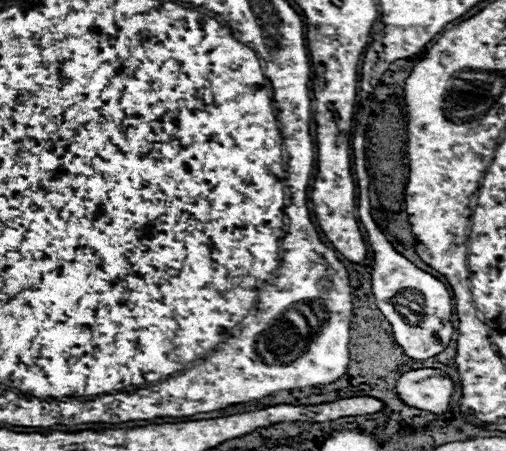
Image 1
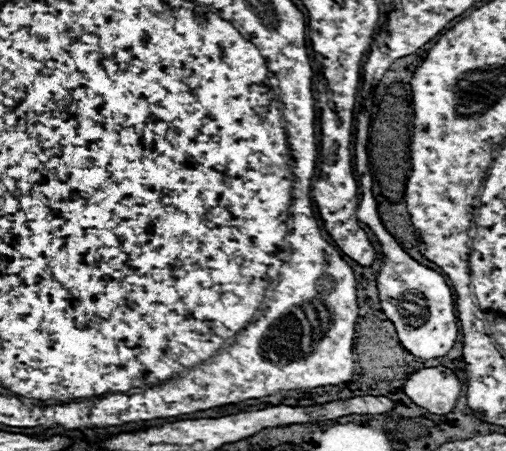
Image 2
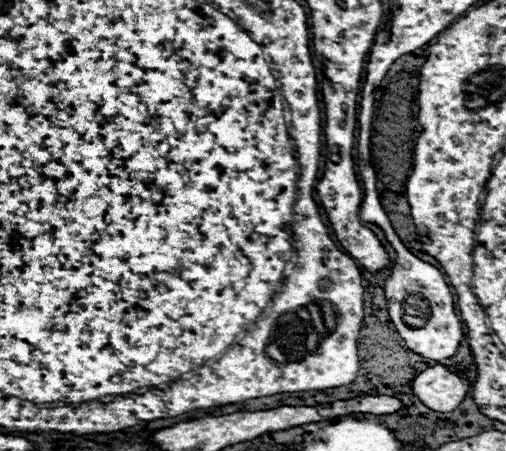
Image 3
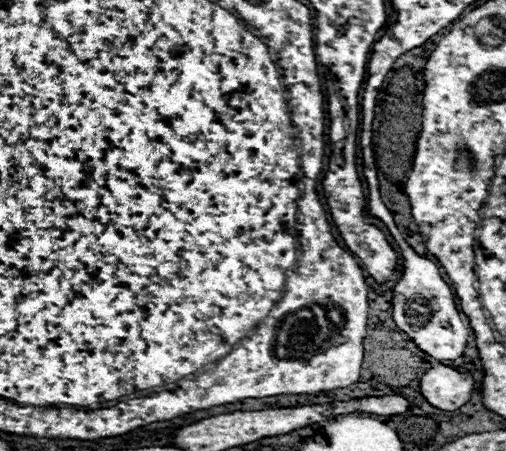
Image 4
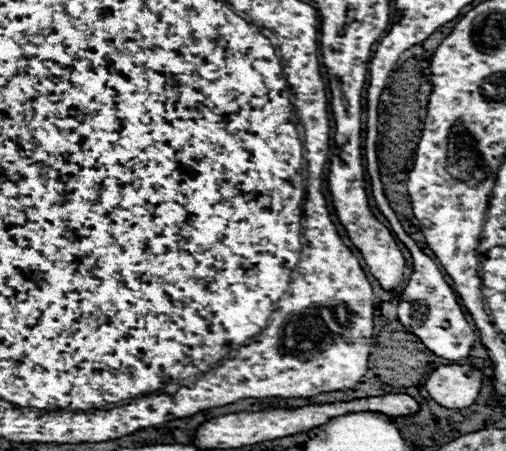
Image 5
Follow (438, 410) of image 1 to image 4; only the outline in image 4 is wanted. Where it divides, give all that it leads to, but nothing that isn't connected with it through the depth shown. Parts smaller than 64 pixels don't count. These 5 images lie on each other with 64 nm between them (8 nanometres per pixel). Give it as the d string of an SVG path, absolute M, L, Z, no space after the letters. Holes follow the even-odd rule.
M438 364L420 380L422 396L440 410L458 410L474 394L476 380L470 372L460 372L452 366Z

